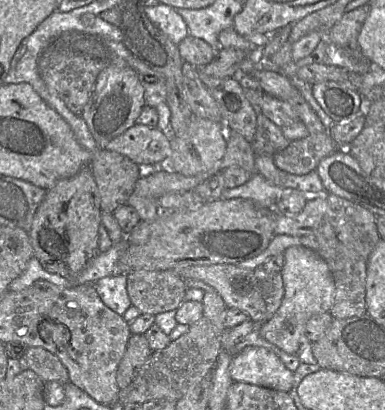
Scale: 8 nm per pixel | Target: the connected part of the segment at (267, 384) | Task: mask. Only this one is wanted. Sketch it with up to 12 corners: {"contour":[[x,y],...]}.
{"contour":[[273,352],[235,355],[234,382],[289,392],[294,373]]}

